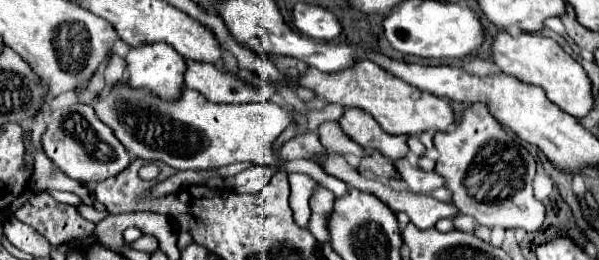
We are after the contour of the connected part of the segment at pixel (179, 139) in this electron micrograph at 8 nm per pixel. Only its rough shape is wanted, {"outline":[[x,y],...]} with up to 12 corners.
{"outline":[[86,97],[126,151],[176,171],[276,165],[280,103]]}

